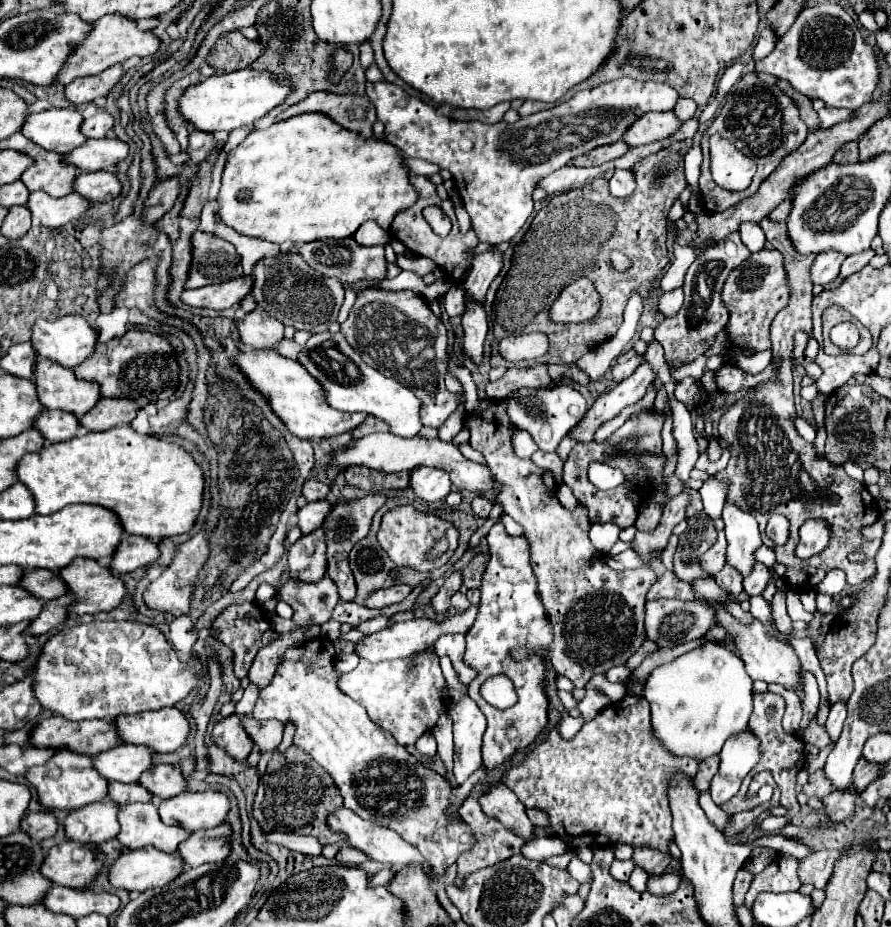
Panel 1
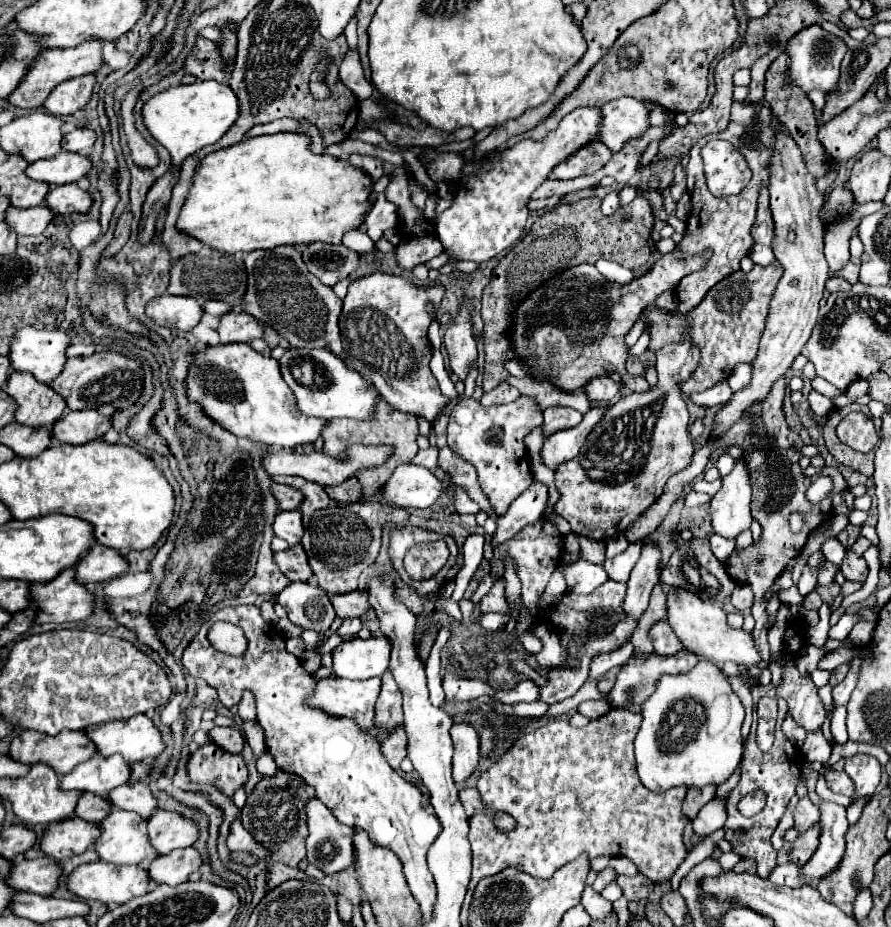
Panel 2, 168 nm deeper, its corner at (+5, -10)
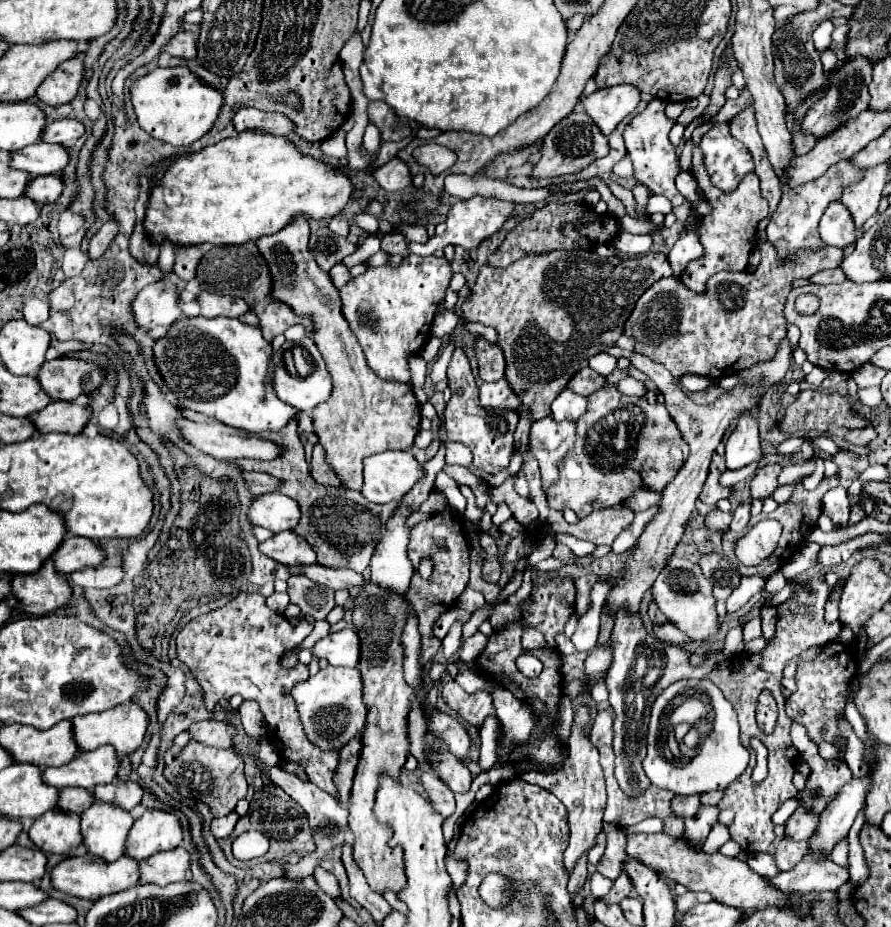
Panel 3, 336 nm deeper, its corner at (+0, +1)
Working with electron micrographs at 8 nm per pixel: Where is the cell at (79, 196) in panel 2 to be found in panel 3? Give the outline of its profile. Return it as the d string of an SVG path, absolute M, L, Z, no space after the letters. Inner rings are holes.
M60 175L34 177L34 179L28 181L28 187L24 191L24 195L30 197L38 205L54 203L60 193L62 193L62 179L60 179Z

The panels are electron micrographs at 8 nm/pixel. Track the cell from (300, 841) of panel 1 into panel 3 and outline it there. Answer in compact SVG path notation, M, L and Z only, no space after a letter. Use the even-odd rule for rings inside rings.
M232 811L228 817L212 819L212 823L210 823L210 831L212 831L214 837L228 837L228 835L232 833L236 821L238 821L238 815Z

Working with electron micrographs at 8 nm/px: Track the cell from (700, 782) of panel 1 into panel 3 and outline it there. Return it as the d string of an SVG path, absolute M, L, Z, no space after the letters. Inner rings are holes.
M690 795L690 797L674 797L672 799L672 803L670 803L670 807L674 809L674 815L676 817L692 817L696 811L698 811L698 807L700 807L700 795Z

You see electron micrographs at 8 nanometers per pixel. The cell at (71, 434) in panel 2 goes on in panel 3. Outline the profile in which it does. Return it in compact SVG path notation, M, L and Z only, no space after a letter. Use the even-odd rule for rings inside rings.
M50 401L42 411L28 417L40 433L80 433L90 419L90 411L86 407L66 403L66 401Z

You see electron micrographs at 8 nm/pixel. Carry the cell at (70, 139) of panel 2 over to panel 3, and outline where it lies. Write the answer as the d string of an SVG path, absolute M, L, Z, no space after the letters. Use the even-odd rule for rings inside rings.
M60 119L46 125L42 131L42 141L46 143L58 143L64 147L72 147L74 141L84 133L84 125L76 119Z

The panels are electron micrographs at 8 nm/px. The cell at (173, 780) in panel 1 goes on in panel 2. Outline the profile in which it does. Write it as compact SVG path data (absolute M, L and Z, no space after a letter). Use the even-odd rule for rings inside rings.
M133 782L115 788L109 794L113 806L137 812L141 818L149 818L157 810L157 796L151 792L147 782Z

